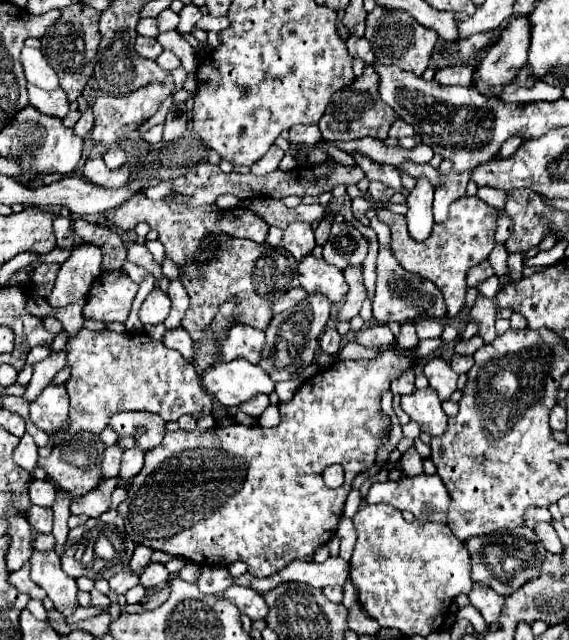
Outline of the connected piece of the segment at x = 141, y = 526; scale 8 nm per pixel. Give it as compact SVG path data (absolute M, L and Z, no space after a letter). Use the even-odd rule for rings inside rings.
M395 345L391 347L381 347L377 357L373 359L357 359L357 361L337 361L335 365L331 365L329 369L323 369L319 373L315 373L311 379L307 379L299 389L297 393L293 395L291 401L287 403L279 403L279 411L281 411L281 423L277 427L271 427L271 429L265 429L265 427L247 427L247 425L229 425L229 427L213 427L209 431L167 431L165 439L161 441L159 447L151 449L145 453L145 465L141 469L141 473L129 481L129 497L125 503L121 503L117 507L117 511L121 513L121 517L125 519L125 529L129 533L129 537L135 541L135 543L141 543L141 545L147 545L151 549L159 549L159 551L165 551L169 555L177 555L177 557L183 557L187 561L193 561L197 565L231 565L235 561L243 561L247 563L247 571L255 577L269 577L273 573L277 573L279 569L283 569L287 563L295 561L295 559L301 559L301 561L311 561L313 559L313 551L319 547L319 545L325 545L337 531L337 523L341 519L341 513L343 513L343 505L345 505L345 499L347 499L347 493L351 491L351 483L353 479L363 473L365 469L369 469L373 463L375 463L375 451L379 447L379 441L381 441L381 435L389 433L391 431L391 419L381 411L381 395L383 391L389 389L391 381L395 377L399 377L403 371L415 367L417 359L415 357L409 357L405 349L399 349ZM333 463L339 463L343 465L345 469L345 483L339 487L339 489L329 489L325 483L323 483L323 471L325 467L333 465Z

